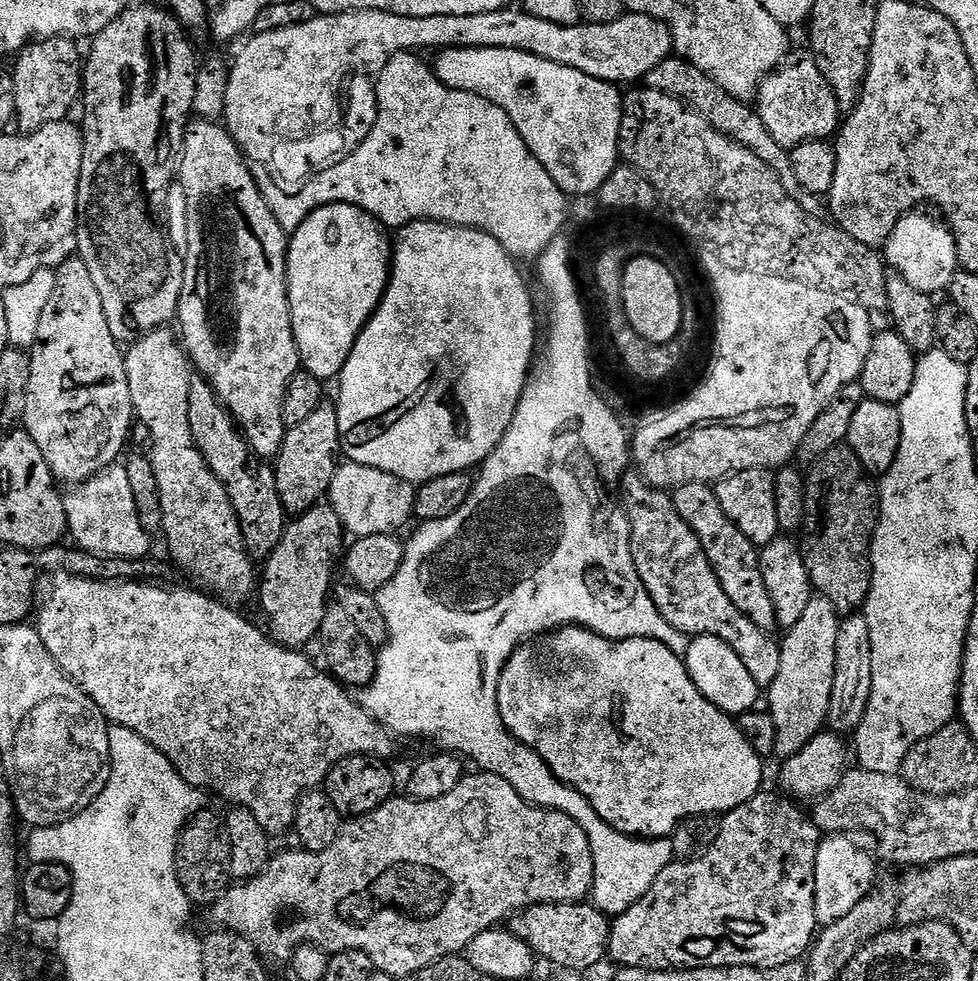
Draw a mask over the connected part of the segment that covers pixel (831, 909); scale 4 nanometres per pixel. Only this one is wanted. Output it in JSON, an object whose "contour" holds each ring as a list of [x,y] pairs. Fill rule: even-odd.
{"contour":[[[828,834],[823,837],[816,855],[814,870],[814,902],[817,925],[827,926],[846,918],[858,902],[862,902],[873,891],[876,868],[872,860],[858,845],[844,834]]]}

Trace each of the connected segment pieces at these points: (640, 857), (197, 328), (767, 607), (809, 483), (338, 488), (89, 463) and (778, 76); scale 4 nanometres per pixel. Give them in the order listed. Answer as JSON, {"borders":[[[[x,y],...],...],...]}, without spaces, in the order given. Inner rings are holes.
{"borders":[[[[540,756],[538,764],[540,766],[536,766],[536,762],[532,764],[534,774],[538,778],[528,778],[528,784],[530,784],[528,792],[522,790],[516,778],[514,782],[510,782],[510,786],[514,786],[517,794],[528,804],[533,804],[535,808],[549,808],[552,812],[561,812],[574,818],[574,822],[578,822],[578,826],[586,834],[592,851],[591,903],[609,918],[621,916],[630,906],[634,906],[634,902],[638,902],[638,898],[646,894],[646,890],[650,890],[658,874],[662,874],[662,870],[666,870],[666,866],[673,863],[674,853],[671,839],[645,840],[635,836],[624,836],[618,830],[611,828],[596,813],[594,806],[590,806],[590,802],[586,802],[586,798],[578,794],[578,790],[561,782]]],[[[202,119],[189,123],[184,138],[184,146],[178,156],[178,181],[186,190],[186,231],[187,241],[189,242],[184,255],[185,278],[178,309],[178,325],[180,324],[181,332],[179,332],[179,335],[182,337],[182,347],[189,361],[194,362],[197,369],[199,369],[198,367],[204,368],[204,372],[202,372],[203,379],[211,383],[213,390],[216,391],[216,396],[220,399],[220,403],[235,420],[236,427],[243,433],[243,437],[247,440],[251,451],[257,457],[260,455],[275,458],[282,450],[282,442],[286,431],[282,422],[282,402],[286,394],[286,386],[290,382],[290,378],[294,378],[294,374],[301,371],[302,368],[298,346],[294,342],[290,302],[288,301],[289,237],[282,230],[278,218],[274,218],[268,203],[264,201],[264,196],[260,192],[260,187],[256,185],[256,178],[252,174],[251,167],[246,163],[240,147],[232,141],[232,135],[229,134],[223,123]]],[[[682,484],[671,493],[671,497],[678,514],[688,523],[690,530],[694,530],[698,542],[702,542],[702,550],[706,550],[706,558],[710,558],[712,569],[718,582],[722,582],[726,598],[730,598],[730,602],[734,602],[734,606],[738,606],[738,610],[742,610],[742,614],[746,614],[746,618],[750,618],[754,626],[758,626],[764,632],[772,632],[777,627],[774,602],[770,602],[770,594],[766,594],[766,586],[762,582],[757,545],[752,544],[750,538],[746,538],[746,534],[742,534],[742,530],[738,530],[738,526],[730,522],[730,518],[726,518],[726,510],[722,510],[715,491],[708,484]]],[[[847,443],[811,465],[804,485],[802,551],[812,587],[836,607],[837,613],[863,609],[868,596],[872,535],[878,519],[878,488]]],[[[344,462],[337,467],[330,489],[330,507],[344,524],[345,533],[353,537],[391,536],[413,519],[416,510],[416,488],[394,474],[370,466]]],[[[68,260],[55,269],[55,274],[56,289],[54,294],[50,294],[50,302],[46,302],[46,310],[42,310],[36,342],[30,349],[30,378],[22,428],[28,431],[25,432],[27,439],[36,444],[38,450],[42,450],[42,458],[46,458],[57,481],[61,485],[79,486],[100,473],[96,469],[98,456],[82,456],[84,452],[80,452],[80,382],[86,380],[86,374],[90,374],[90,382],[94,382],[102,380],[102,374],[106,374],[106,378],[112,378],[120,374],[120,370],[126,372],[126,356],[121,345],[111,336],[106,318],[103,317],[102,299],[99,298],[98,291],[94,290],[94,283],[90,282],[87,267],[81,260]]],[[[811,54],[789,55],[775,72],[761,82],[754,107],[766,130],[770,130],[774,142],[789,150],[808,140],[828,140],[835,137],[842,123],[842,109],[834,90],[824,81],[816,57]]]]}

